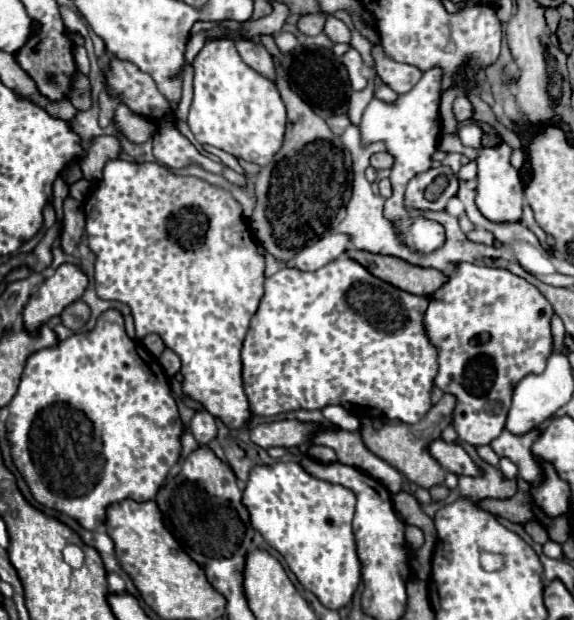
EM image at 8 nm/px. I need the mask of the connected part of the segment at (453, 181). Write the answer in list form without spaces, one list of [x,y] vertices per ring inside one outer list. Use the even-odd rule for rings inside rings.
[[[445,166],[429,168],[427,172],[421,172],[421,174],[417,174],[415,178],[411,178],[411,182],[409,182],[409,186],[407,186],[407,192],[405,192],[405,206],[407,206],[409,210],[443,210],[445,204],[447,204],[447,200],[457,194],[457,188],[459,188],[459,180],[457,180],[457,176],[451,172],[449,166],[447,166],[447,168],[445,168]],[[439,174],[445,174],[445,176],[449,178],[449,186],[447,186],[447,190],[445,190],[435,202],[429,202],[429,200],[425,200],[423,192],[425,192],[425,188],[433,182],[433,178],[439,176]]]

